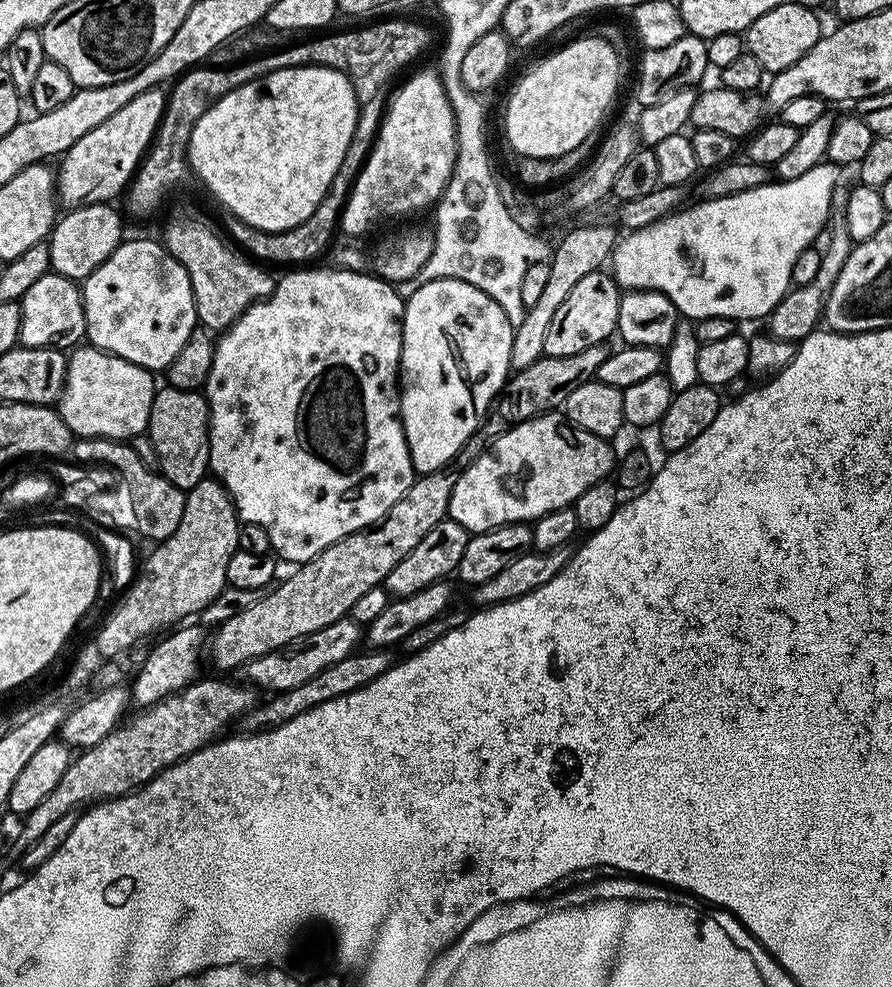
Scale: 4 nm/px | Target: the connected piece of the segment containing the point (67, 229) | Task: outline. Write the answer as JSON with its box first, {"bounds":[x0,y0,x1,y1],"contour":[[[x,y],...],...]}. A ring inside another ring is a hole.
{"bounds":[47,203,125,282],"contour":[[[111,203],[84,204],[81,208],[65,211],[52,225],[47,237],[48,253],[52,263],[51,271],[57,272],[77,282],[83,282],[87,276],[94,274],[110,254],[125,239],[124,224]]]}

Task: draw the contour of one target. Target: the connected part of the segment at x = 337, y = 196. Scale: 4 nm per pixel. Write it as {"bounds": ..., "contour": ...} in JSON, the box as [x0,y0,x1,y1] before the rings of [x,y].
{"bounds":[223,148,368,266],"contour":[[[348,148],[346,150],[346,158],[342,158],[342,166],[338,166],[338,174],[334,178],[330,190],[324,195],[322,202],[318,202],[314,214],[310,214],[310,218],[306,218],[306,222],[302,222],[290,230],[267,232],[266,230],[251,228],[249,224],[242,222],[237,216],[228,214],[225,215],[225,229],[223,228],[223,231],[227,233],[231,243],[237,249],[243,250],[257,262],[263,262],[268,266],[273,266],[272,264],[288,264],[284,266],[311,265],[313,262],[319,261],[316,259],[327,250],[332,235],[337,235],[340,226],[340,214],[344,211],[344,204],[352,190],[352,183],[358,178],[358,174],[367,159],[368,155],[365,154],[364,148]]]}

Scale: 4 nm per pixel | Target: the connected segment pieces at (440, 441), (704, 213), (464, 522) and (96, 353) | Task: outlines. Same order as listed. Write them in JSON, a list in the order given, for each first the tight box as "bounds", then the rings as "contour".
[{"bounds":[398,280,513,473],"contour":[[[435,280],[426,282],[406,301],[404,305],[404,325],[402,326],[402,350],[400,351],[400,374],[398,377],[398,387],[400,389],[400,421],[406,434],[406,442],[410,450],[413,469],[417,473],[440,472],[447,466],[451,460],[455,461],[459,457],[464,445],[473,439],[472,435],[478,432],[478,429],[484,423],[484,417],[489,415],[494,401],[499,397],[503,387],[510,379],[510,346],[512,345],[513,324],[508,321],[502,306],[494,302],[482,290],[470,286],[461,280]]]},{"bounds":[611,162,837,322],"contour":[[[825,162],[802,174],[802,178],[769,182],[743,192],[741,196],[701,199],[700,204],[693,203],[650,226],[629,231],[628,237],[617,243],[612,254],[611,275],[621,289],[660,292],[674,302],[681,317],[692,316],[693,321],[711,316],[729,316],[737,322],[756,320],[759,316],[760,319],[766,318],[793,287],[792,271],[794,262],[798,262],[798,254],[813,247],[820,231],[822,236],[829,223],[832,194],[837,187],[836,172],[837,165]]]},{"bounds":[447,414,613,534],"contour":[[[560,414],[536,416],[521,424],[509,427],[491,441],[488,452],[481,451],[473,464],[455,477],[447,519],[458,522],[469,534],[489,532],[507,524],[527,524],[541,520],[559,508],[575,505],[583,492],[613,471],[612,444],[581,428],[575,428]]]},{"bounds":[58,346,158,442],"contour":[[[80,346],[71,355],[67,357],[68,369],[64,375],[64,388],[60,392],[58,411],[73,437],[105,436],[108,440],[128,442],[133,436],[141,435],[147,429],[152,399],[158,391],[158,384],[152,381],[153,373],[134,362],[126,362],[114,354],[103,352],[101,348]]]}]

